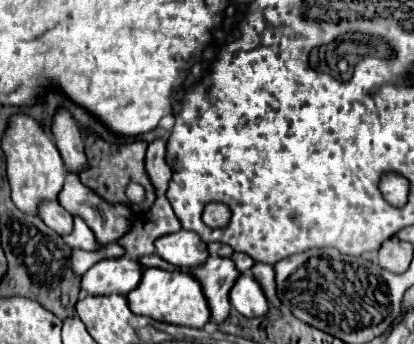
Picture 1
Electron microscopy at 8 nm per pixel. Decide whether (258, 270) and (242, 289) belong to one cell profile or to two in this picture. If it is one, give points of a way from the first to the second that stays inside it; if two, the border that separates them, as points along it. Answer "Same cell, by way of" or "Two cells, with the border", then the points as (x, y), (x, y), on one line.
Two cells, with the border (249, 272), (252, 273), (255, 280), (260, 284), (270, 305)

